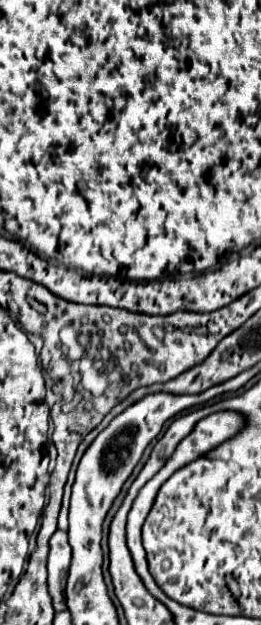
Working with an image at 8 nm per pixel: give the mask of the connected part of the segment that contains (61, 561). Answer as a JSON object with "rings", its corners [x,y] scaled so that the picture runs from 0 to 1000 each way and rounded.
{"rings":[[[218,846],[188,866],[180,910],[188,917],[264,917],[264,901],[272,901],[272,875],[257,869],[257,853]]]}

